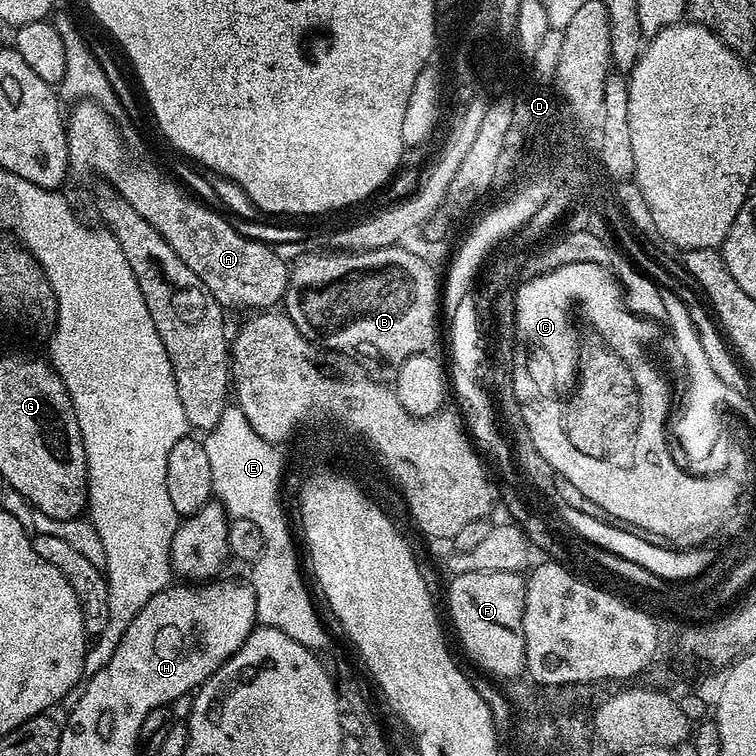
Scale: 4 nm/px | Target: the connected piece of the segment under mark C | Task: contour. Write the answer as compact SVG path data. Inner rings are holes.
M571 264L570 266L562 266L561 268L555 268L552 272L542 272L540 276L534 277L532 280L527 280L524 283L520 284L519 287L515 289L516 291L516 338L515 338L515 352L513 354L513 374L512 374L512 393L511 399L516 399L516 404L520 407L520 416L524 419L524 428L528 431L528 436L532 439L531 447L536 450L538 454L542 456L550 464L556 473L557 477L563 482L569 483L573 486L576 486L578 490L582 492L586 498L597 503L598 506L602 506L603 510L606 510L607 513L612 514L615 519L620 519L622 522L630 523L633 526L633 529L639 530L641 533L651 535L653 532L661 532L662 535L671 536L674 540L679 541L695 541L700 540L701 532L703 531L703 527L706 521L709 521L718 514L718 510L716 508L702 508L702 506L706 506L706 500L702 498L702 496L698 496L698 494L702 494L702 490L706 490L706 474L696 474L696 476L691 476L688 472L683 472L682 469L676 465L676 460L672 457L672 452L668 449L668 440L664 437L664 430L666 434L666 425L670 420L670 412L668 414L668 407L673 407L674 400L672 402L671 398L668 397L668 384L664 381L664 376L659 372L658 369L652 365L652 360L650 357L644 353L644 344L648 344L652 339L656 336L656 328L657 325L653 323L653 321L643 317L636 315L627 307L625 301L622 299L622 289L614 279L611 272L608 271L607 268L603 268L600 264Z

